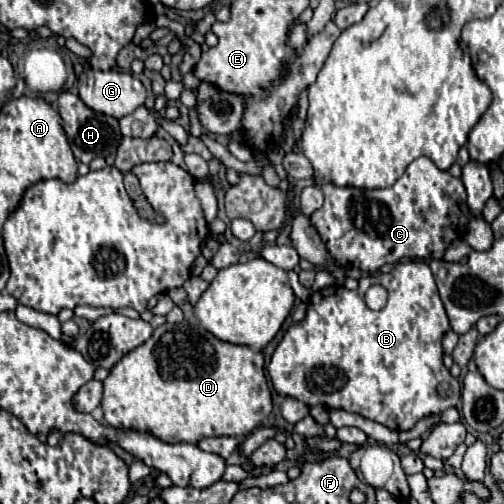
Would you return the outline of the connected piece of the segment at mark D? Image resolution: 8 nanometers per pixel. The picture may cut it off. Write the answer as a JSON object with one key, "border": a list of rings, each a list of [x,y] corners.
{"border":[[[188,321],[182,323],[164,323],[162,327],[154,329],[152,337],[142,343],[142,347],[136,347],[134,351],[126,353],[112,369],[110,375],[104,379],[104,397],[102,397],[102,405],[104,409],[104,421],[112,427],[124,427],[124,429],[138,429],[138,431],[148,431],[154,437],[166,441],[166,443],[198,443],[204,437],[216,437],[216,435],[228,435],[228,437],[236,437],[236,439],[244,439],[246,435],[250,435],[256,427],[260,427],[264,423],[264,419],[272,413],[272,393],[264,375],[264,355],[260,351],[252,351],[250,347],[244,345],[234,345],[234,343],[226,343],[216,339],[212,333],[208,333],[202,327],[194,327]]]}

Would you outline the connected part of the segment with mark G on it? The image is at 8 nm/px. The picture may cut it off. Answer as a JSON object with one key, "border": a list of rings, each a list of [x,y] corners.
{"border":[[[88,69],[80,73],[76,87],[86,107],[116,119],[144,105],[146,99],[144,85],[130,73],[118,69],[108,71]]]}

